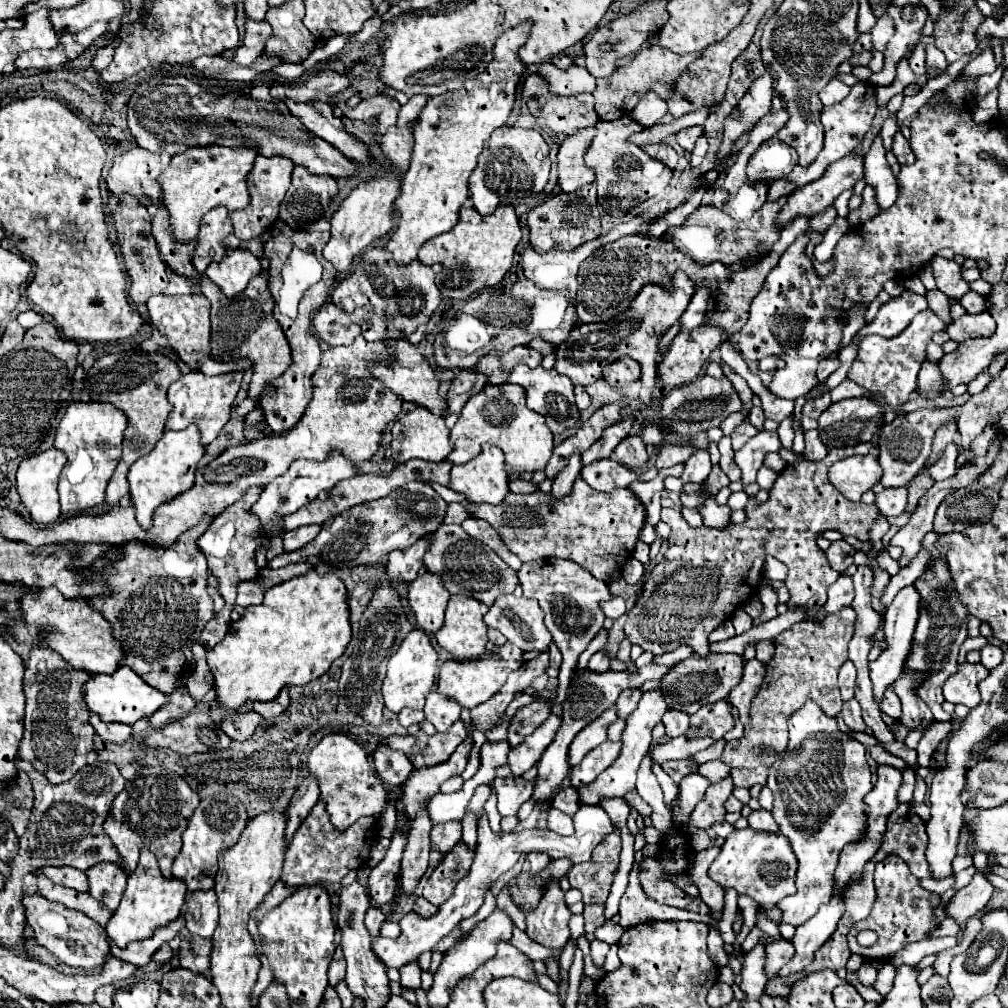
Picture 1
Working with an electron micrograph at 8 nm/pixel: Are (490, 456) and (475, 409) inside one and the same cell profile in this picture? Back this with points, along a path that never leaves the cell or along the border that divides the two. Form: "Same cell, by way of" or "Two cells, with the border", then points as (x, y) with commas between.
Two cells, with the border (453, 465), (465, 464), (468, 460), (480, 454), (483, 445), (492, 445), (497, 446), (504, 452), (506, 470), (509, 474)

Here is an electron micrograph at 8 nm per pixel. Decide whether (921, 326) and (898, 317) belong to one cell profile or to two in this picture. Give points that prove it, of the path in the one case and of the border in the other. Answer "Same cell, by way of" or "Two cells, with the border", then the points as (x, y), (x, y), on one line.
Two cells, with the border (858, 341), (861, 341), (862, 337), (869, 335), (880, 335), (889, 339), (895, 338), (912, 323), (918, 312), (924, 311), (929, 307)

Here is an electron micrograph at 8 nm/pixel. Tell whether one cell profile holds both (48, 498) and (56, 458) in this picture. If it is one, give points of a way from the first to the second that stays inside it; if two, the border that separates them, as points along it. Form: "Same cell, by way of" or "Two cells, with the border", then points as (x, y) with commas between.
Same cell, by way of (45, 477)

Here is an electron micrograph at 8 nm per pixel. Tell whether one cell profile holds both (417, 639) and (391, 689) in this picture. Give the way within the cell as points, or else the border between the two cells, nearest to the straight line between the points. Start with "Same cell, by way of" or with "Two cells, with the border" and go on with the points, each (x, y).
Same cell, by way of (396, 678)

